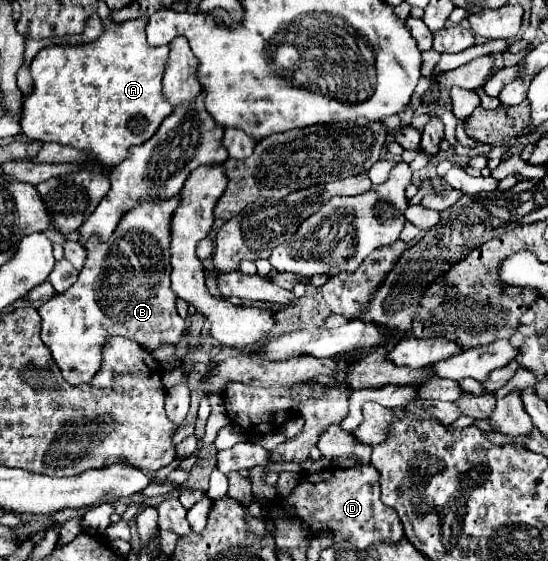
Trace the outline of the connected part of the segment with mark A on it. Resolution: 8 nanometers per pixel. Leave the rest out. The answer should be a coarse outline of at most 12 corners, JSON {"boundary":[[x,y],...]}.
{"boundary":[[147,18],[29,66],[21,132],[111,168],[173,108]]}

